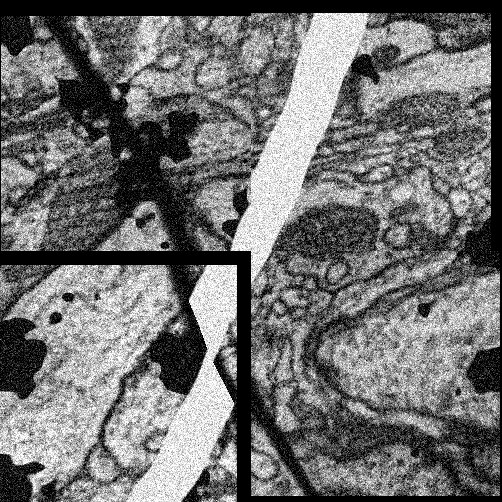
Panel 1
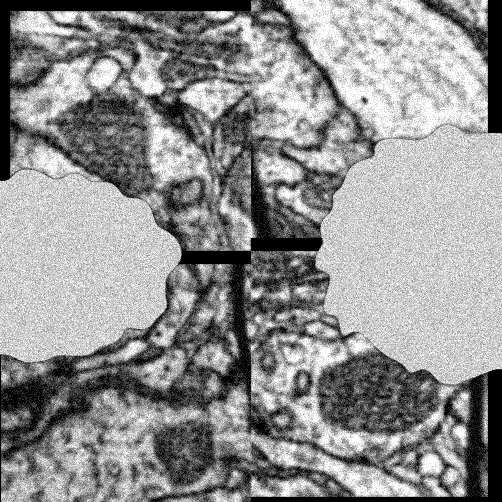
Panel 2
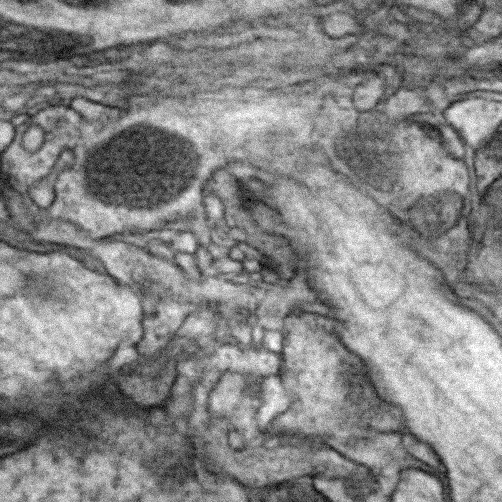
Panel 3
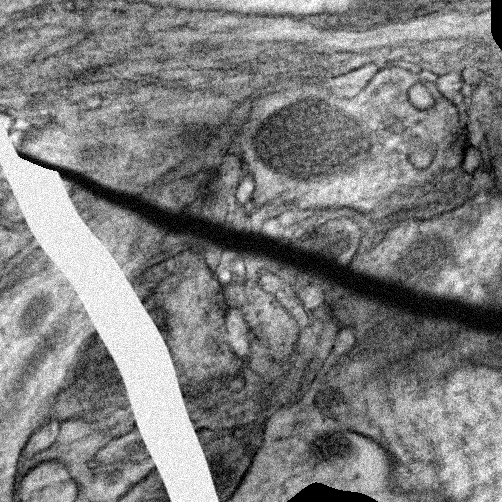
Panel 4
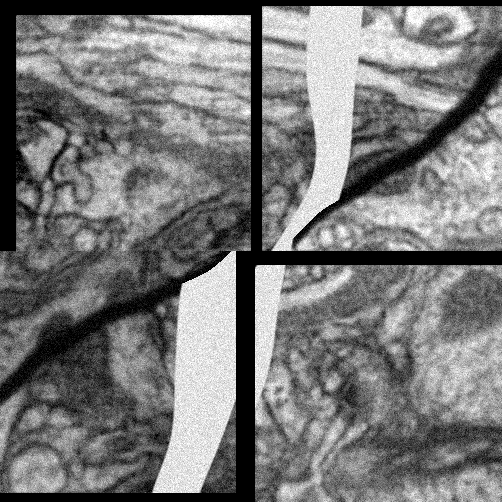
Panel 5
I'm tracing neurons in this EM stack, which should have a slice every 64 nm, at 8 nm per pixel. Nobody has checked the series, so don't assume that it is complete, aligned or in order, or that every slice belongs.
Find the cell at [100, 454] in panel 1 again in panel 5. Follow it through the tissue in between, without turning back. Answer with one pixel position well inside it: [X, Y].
[44, 389]

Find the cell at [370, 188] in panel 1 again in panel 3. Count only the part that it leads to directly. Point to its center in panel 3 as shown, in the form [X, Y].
[147, 169]

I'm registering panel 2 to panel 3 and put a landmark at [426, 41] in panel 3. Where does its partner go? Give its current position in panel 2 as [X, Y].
[159, 24]

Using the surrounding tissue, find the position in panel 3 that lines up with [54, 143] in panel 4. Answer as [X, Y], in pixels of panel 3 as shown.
[408, 143]

